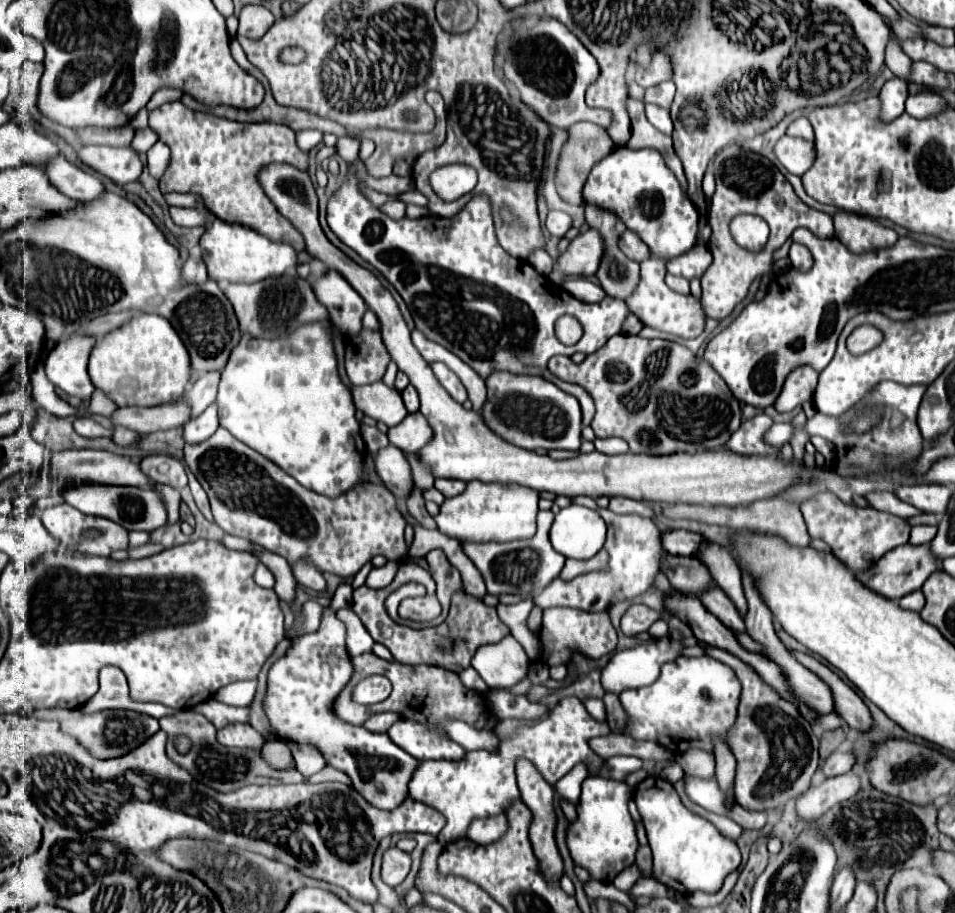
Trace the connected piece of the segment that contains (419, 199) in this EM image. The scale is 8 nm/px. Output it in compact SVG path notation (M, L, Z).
M409 191L409 193L403 193L403 195L399 195L399 199L401 201L405 201L405 203L413 203L413 205L423 205L423 207L427 207L429 205L429 199L421 193L421 191Z

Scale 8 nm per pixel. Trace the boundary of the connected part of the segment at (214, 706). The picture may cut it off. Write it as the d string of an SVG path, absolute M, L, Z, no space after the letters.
M217 699L203 701L195 709L199 713L203 713L217 729L223 729L223 727L227 727L231 723L249 723L249 715L251 715L249 707L233 707L233 705L221 703Z

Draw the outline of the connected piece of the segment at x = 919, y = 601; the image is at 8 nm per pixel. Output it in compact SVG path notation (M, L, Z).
M913 591L909 595L905 595L903 599L899 599L899 607L901 609L909 609L909 611L921 611L925 605L925 597L921 591Z

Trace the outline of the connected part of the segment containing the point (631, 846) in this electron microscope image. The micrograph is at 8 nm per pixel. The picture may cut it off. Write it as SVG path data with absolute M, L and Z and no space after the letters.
M587 777L581 785L581 799L577 805L577 821L567 829L567 847L575 865L585 867L597 881L613 881L627 865L635 863L639 849L635 823L629 815L629 801L635 789L605 777Z

